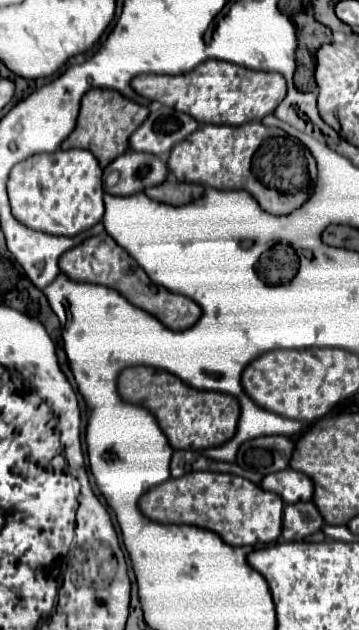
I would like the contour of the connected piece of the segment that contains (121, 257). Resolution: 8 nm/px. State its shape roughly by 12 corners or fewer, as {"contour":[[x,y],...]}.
{"contour":[[106,232],[60,256],[76,282],[114,288],[170,330],[200,306],[154,284]]}

